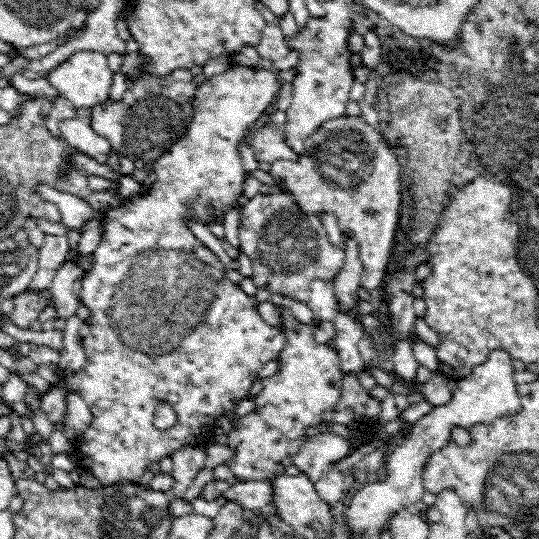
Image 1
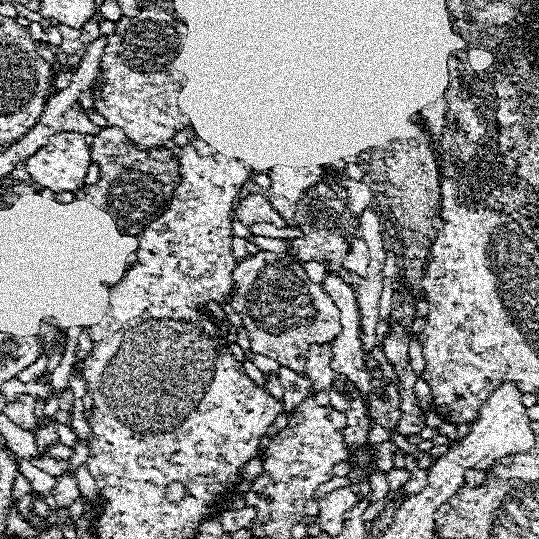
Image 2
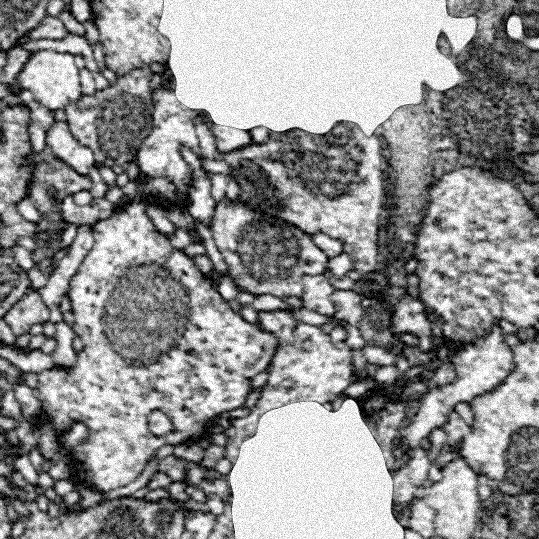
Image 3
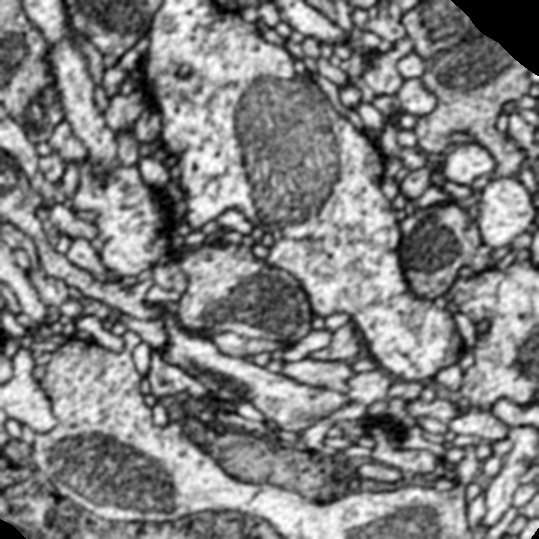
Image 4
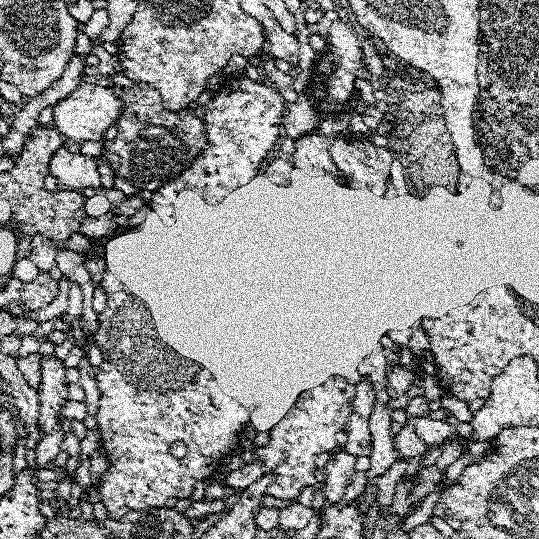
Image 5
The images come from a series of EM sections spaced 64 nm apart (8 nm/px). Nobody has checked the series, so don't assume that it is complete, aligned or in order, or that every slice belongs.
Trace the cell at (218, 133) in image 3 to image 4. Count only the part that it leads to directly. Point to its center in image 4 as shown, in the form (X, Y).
(344, 345)

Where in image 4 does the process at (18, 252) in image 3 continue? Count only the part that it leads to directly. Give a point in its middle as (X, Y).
(416, 99)

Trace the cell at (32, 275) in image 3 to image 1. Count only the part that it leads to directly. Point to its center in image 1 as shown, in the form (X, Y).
(52, 255)

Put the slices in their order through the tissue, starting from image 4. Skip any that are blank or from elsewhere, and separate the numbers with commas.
4, 5, 2, 1, 3

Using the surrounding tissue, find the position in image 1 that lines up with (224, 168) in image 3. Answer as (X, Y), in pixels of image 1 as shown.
(254, 174)

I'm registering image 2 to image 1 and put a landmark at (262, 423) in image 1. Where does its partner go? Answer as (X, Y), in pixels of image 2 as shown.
(273, 486)

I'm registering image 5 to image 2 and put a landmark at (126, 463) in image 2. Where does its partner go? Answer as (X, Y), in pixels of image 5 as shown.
(131, 417)

